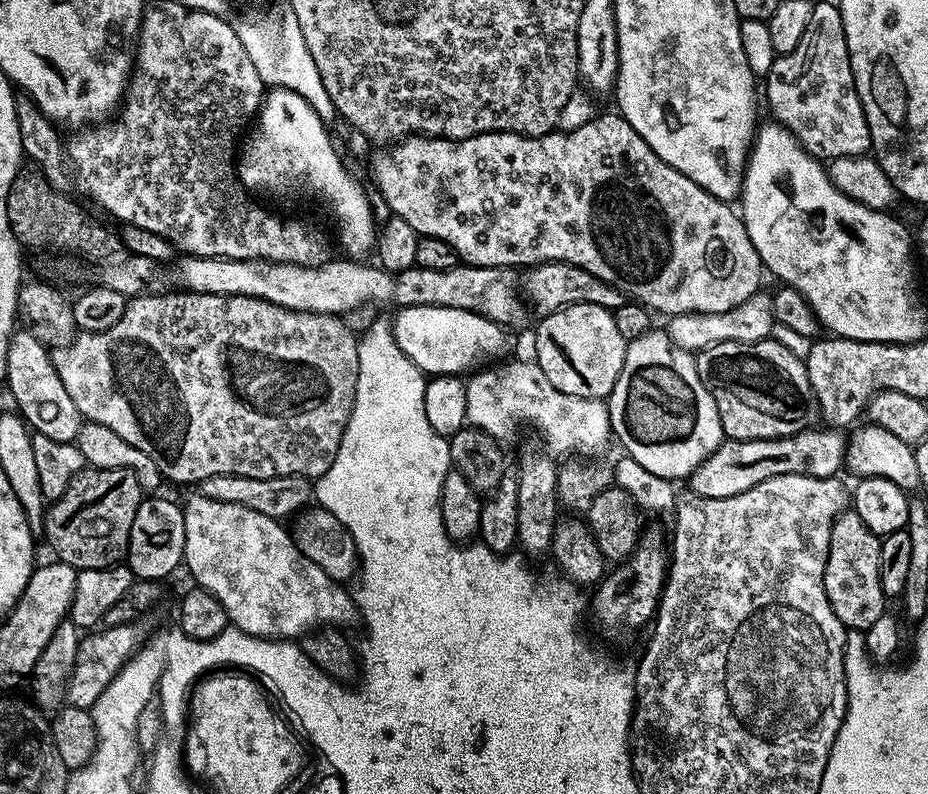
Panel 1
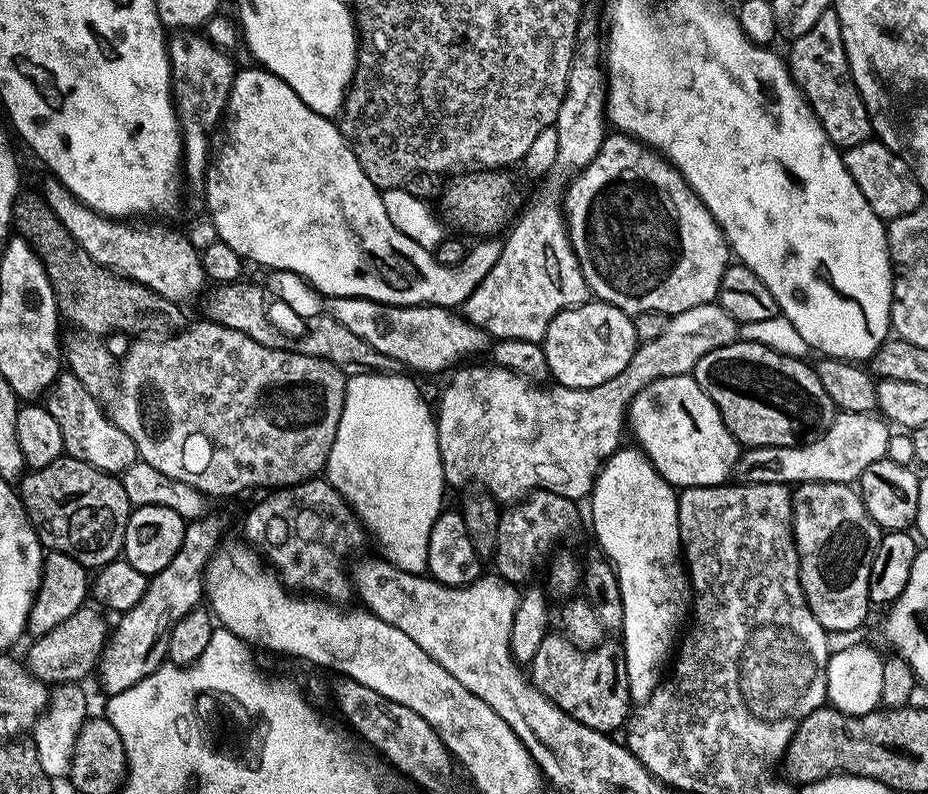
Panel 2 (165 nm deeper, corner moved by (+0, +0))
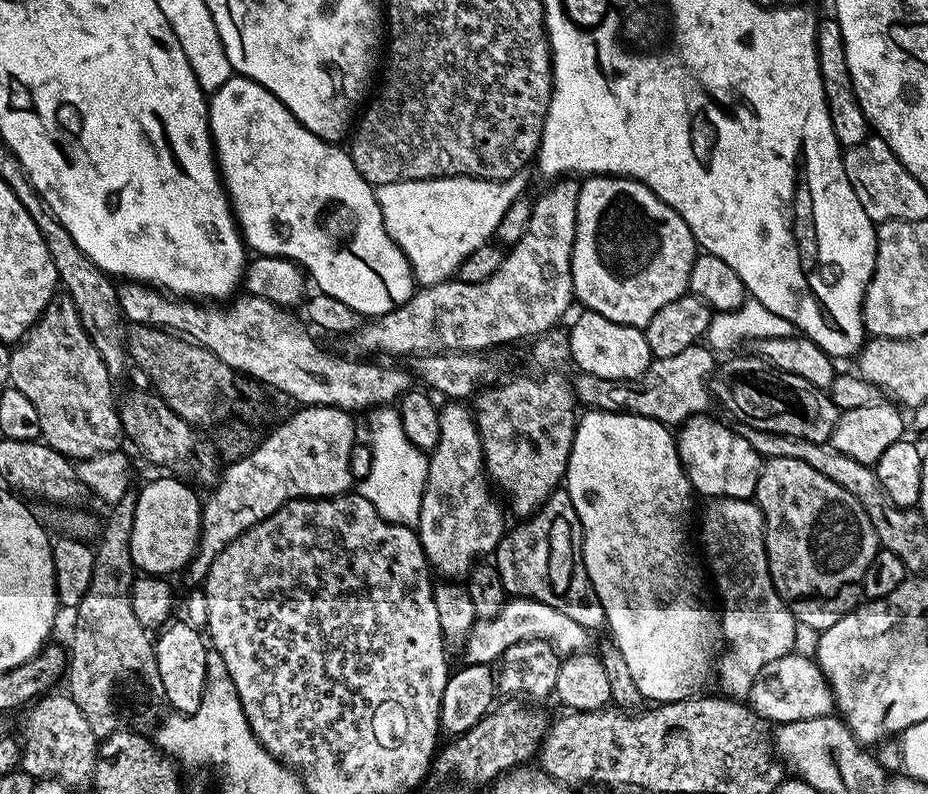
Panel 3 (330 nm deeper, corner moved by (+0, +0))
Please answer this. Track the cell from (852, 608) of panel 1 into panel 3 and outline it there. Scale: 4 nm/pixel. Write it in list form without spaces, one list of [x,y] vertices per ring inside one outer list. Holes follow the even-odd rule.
[[[798,458],[763,461],[754,502],[764,515],[764,545],[778,594],[809,628],[823,630],[862,600],[866,566],[878,551],[876,531],[858,498]]]

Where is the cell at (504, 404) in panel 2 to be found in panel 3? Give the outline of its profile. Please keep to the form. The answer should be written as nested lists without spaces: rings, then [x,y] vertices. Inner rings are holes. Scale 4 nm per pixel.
[[[448,402],[439,409],[440,427],[436,448],[433,448],[428,456],[428,477],[422,494],[422,506],[420,507],[420,523],[418,535],[420,545],[429,565],[437,573],[441,572],[444,578],[464,578],[481,558],[488,552],[495,553],[496,545],[505,534],[504,512],[501,501],[492,497],[493,489],[485,473],[480,450],[480,432],[476,428],[473,413],[464,409],[460,402]]]

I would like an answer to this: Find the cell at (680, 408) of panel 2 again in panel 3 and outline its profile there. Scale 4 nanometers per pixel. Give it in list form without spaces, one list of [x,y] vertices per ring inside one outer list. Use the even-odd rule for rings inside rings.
[[[712,414],[692,417],[679,425],[676,436],[676,449],[684,467],[684,473],[692,483],[693,489],[707,498],[738,498],[752,500],[756,494],[758,478],[762,467],[762,457],[746,442],[739,431],[727,428]]]

